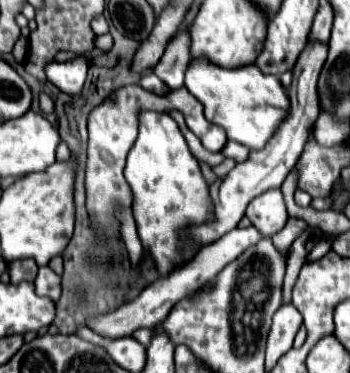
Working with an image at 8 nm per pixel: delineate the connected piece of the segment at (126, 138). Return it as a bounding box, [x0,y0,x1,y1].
[86,85,226,271]

